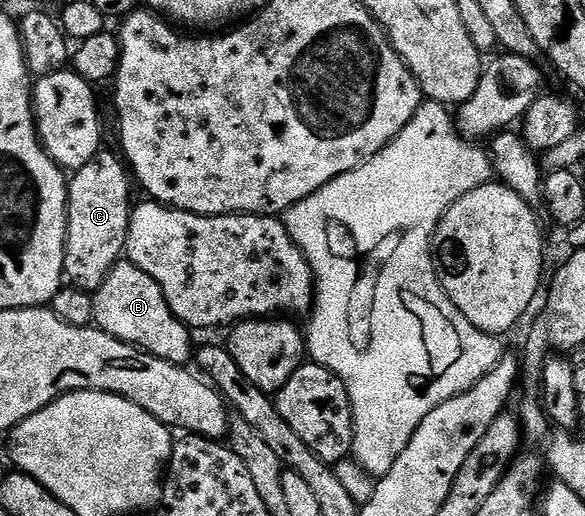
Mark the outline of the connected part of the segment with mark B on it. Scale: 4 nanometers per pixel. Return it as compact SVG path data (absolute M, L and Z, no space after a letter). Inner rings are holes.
M119 262L109 272L109 277L96 289L95 302L96 327L117 340L134 344L155 358L163 358L172 364L188 365L195 356L195 343L189 335L191 329L167 306L167 298L151 278L139 266L128 262Z

